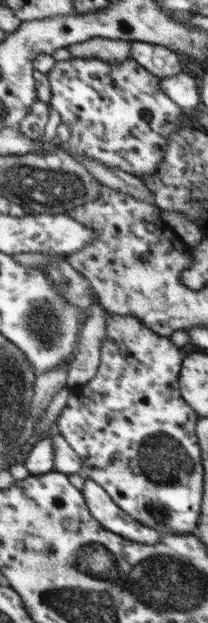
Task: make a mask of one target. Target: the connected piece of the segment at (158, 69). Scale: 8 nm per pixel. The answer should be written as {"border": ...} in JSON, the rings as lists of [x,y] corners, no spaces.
{"border":[[[130,41],[130,56],[148,72],[162,78],[182,73],[182,64],[176,53],[165,46],[147,42]]]}

